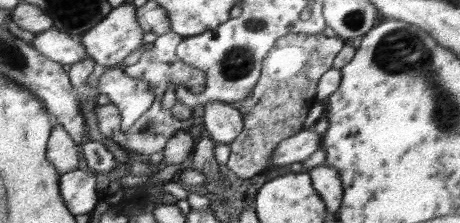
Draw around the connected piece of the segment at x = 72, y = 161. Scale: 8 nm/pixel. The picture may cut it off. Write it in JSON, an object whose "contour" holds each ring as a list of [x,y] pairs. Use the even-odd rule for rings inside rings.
{"contour":[[[54,124],[47,141],[47,160],[55,165],[61,175],[77,170],[80,161],[80,147],[61,125]]]}

